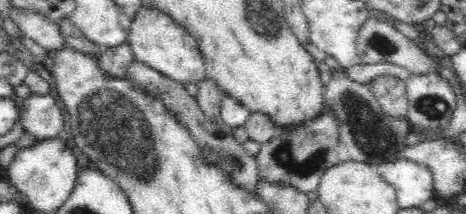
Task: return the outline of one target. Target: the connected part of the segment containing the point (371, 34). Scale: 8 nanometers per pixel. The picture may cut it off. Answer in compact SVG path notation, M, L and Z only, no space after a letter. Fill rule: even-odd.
M370 17L360 27L356 39L357 57L359 63L364 65L376 65L376 63L393 63L408 68L412 75L424 75L424 73L439 73L438 68L443 61L423 50L420 43L416 43L405 36L402 36L396 28L387 23L382 23Z

